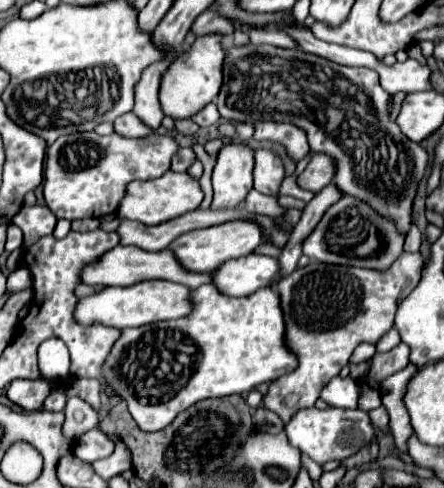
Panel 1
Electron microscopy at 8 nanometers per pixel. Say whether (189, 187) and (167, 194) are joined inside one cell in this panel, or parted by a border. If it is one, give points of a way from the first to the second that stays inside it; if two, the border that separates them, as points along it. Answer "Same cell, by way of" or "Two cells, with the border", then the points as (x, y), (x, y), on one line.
Same cell, by way of (179, 195)

